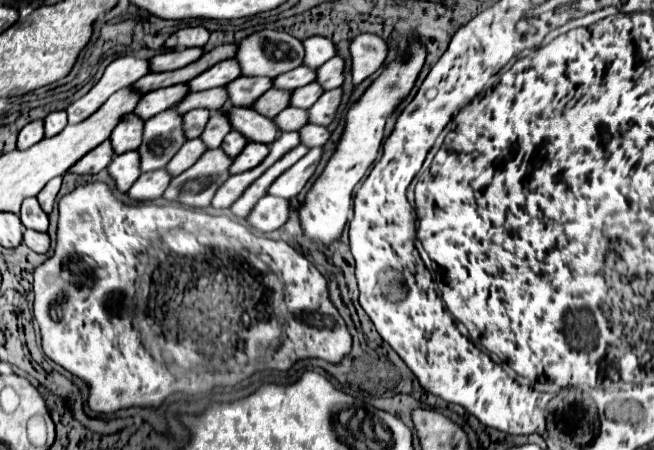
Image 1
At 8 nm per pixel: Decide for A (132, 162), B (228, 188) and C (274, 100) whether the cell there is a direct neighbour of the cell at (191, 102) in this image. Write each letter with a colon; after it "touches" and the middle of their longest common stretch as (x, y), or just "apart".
A: apart
B: apart
C: apart

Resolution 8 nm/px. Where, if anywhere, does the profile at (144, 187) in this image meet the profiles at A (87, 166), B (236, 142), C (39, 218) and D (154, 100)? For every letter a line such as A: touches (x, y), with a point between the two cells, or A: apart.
A: apart
B: apart
C: apart
D: apart

